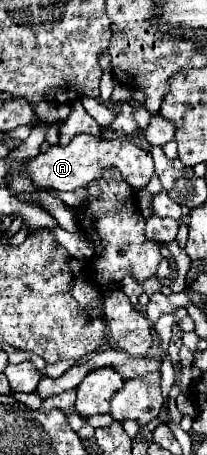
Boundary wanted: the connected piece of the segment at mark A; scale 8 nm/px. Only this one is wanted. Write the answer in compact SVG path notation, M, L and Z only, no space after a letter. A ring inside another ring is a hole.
M77 135L67 147L53 145L49 147L47 153L39 153L33 161L25 161L21 165L21 177L29 179L35 187L47 187L55 191L75 191L87 185L87 181L99 177L99 173L103 173L103 169L107 167L119 169L123 179L135 189L145 187L155 171L151 153L137 145L131 145L127 139L107 141L107 139L95 139L91 135Z

